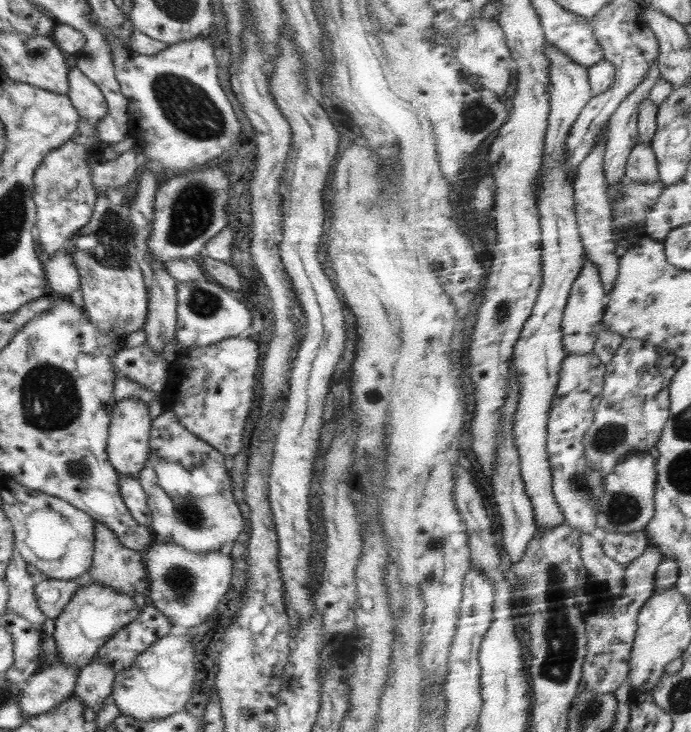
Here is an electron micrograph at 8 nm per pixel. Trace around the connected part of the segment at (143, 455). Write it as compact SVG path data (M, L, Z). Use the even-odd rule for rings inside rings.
M139 398L118 400L109 422L107 438L107 455L112 466L119 472L132 478L139 478L141 470L149 460L149 434L153 419L148 412L148 405Z

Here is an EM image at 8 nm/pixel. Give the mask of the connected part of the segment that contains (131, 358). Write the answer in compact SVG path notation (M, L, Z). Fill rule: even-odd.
M149 346L124 347L111 358L116 377L125 377L154 393L167 387L170 363Z

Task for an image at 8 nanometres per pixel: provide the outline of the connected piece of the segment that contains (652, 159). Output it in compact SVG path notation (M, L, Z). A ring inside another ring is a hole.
M639 143L629 158L627 176L634 181L656 182L661 179L661 170L657 152L652 145Z

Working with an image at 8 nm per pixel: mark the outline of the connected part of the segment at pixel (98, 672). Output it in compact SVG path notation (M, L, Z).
M95 657L78 673L73 694L81 703L95 710L100 710L112 690L116 672Z

